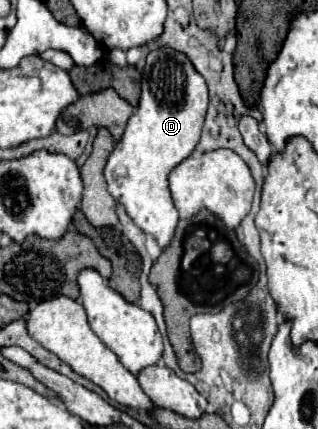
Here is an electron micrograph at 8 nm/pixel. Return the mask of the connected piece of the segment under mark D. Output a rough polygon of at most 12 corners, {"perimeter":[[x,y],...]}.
{"perimeter":[[148,53],[114,143],[112,197],[162,249],[168,173],[202,133],[206,81],[184,53]]}

